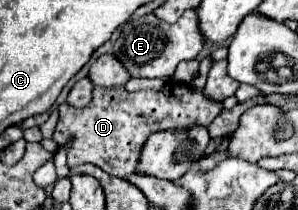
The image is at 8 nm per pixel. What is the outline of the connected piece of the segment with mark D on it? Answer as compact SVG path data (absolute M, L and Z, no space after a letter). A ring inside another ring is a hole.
M167 83L161 91L137 91L129 93L123 87L117 89L93 89L93 99L87 107L77 109L67 103L59 105L61 115L55 127L53 139L59 149L67 143L71 145L67 151L67 165L83 165L93 163L101 167L105 173L115 177L129 177L135 169L137 153L145 139L155 131L165 129L191 129L195 125L207 127L223 109L223 105L211 105L205 101L201 91L193 91L189 85Z

